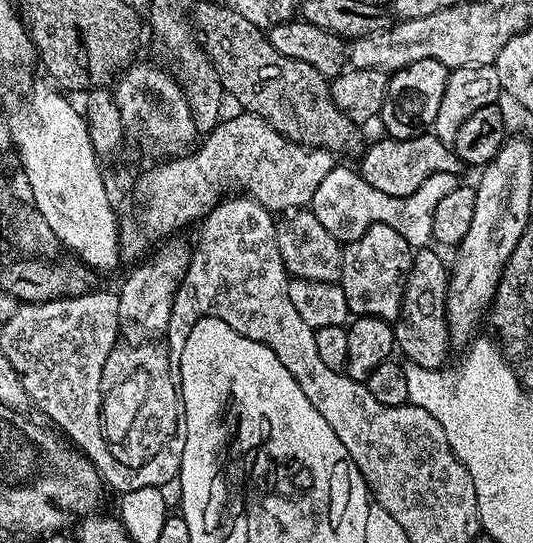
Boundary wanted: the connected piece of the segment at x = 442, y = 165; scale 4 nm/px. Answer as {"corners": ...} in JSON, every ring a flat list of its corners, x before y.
{"corners":[[425,131,410,139,394,139,387,135,381,138,381,141,376,141,373,145,371,142,363,150,358,172,362,179,366,179,366,183,370,183,370,187,374,187,374,191,382,191,382,195,409,197,411,193,418,191,418,187,422,187,422,183,426,183,426,179,430,179,430,175,461,172,460,156,431,132]]}

